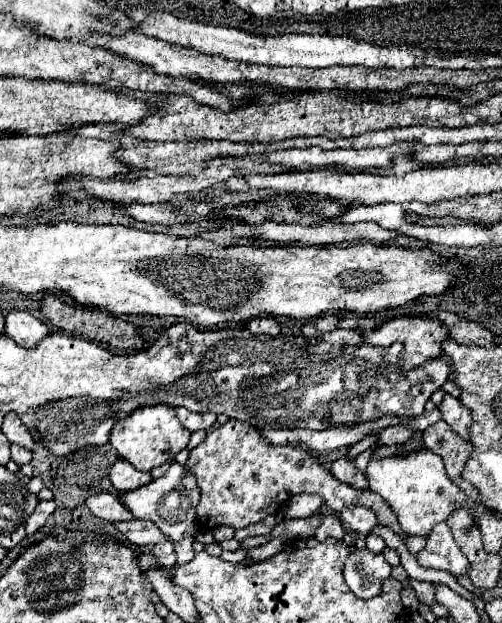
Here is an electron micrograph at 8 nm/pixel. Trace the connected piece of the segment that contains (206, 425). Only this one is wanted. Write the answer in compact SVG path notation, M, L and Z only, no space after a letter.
M188 413L188 417L182 421L182 425L188 431L200 431L200 429L210 429L216 423L216 415L214 413Z

